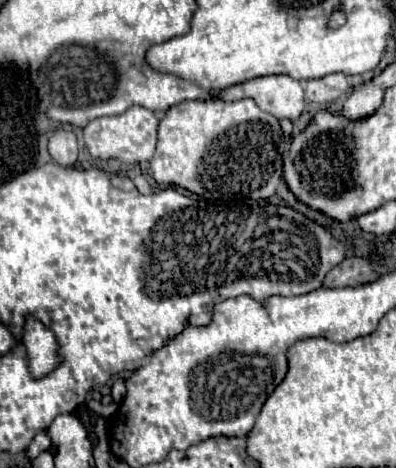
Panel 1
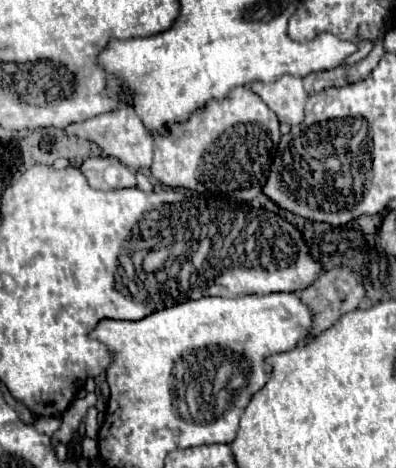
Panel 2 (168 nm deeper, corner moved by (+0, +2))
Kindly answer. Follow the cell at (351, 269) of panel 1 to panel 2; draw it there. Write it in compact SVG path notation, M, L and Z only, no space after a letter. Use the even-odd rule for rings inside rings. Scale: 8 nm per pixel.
M335 267L325 271L311 287L307 287L305 291L299 293L299 297L313 309L315 313L315 321L313 321L313 331L311 337L323 333L325 329L329 329L341 315L355 311L361 301L365 299L365 287L363 287L363 277L359 277L359 273L355 273L353 269L347 267Z

